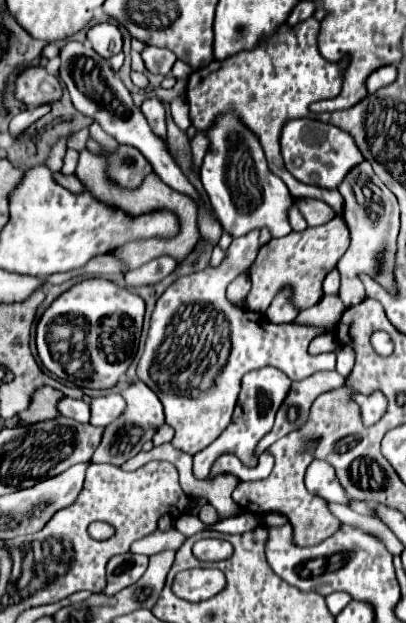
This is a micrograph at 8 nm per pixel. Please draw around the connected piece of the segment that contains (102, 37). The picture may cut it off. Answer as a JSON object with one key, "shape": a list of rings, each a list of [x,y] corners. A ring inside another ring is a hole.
{"shape":[[[97,23],[93,27],[89,27],[87,31],[87,41],[91,43],[91,47],[105,59],[117,55],[121,51],[121,31],[117,25],[113,23]]]}

